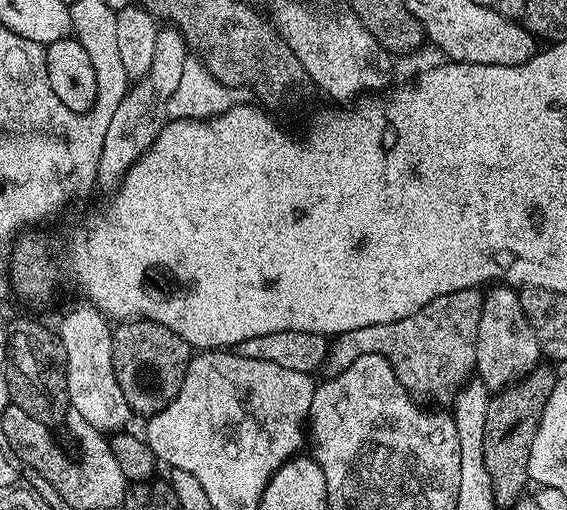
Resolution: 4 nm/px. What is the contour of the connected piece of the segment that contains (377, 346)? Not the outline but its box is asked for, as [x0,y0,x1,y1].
[323,287,484,404]

